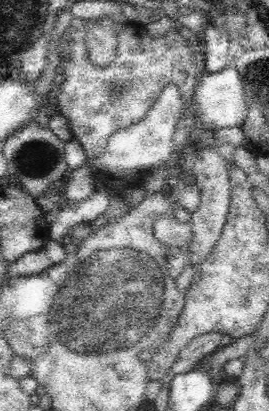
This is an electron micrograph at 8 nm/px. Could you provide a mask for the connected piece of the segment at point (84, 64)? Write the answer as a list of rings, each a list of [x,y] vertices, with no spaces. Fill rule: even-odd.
[[[73,17],[71,24],[65,28],[63,36],[66,38],[66,45],[62,50],[60,66],[65,72],[65,80],[60,84],[60,88],[55,94],[55,104],[57,111],[69,121],[71,125],[72,139],[79,142],[87,159],[97,159],[103,154],[103,149],[107,147],[108,139],[121,128],[128,128],[137,121],[140,121],[145,113],[155,104],[157,97],[165,86],[175,84],[183,96],[193,96],[193,88],[196,88],[199,78],[205,71],[195,64],[192,44],[185,39],[176,28],[172,28],[165,36],[151,37],[147,35],[144,28],[144,20],[136,22],[127,22],[118,26],[118,45],[117,56],[115,60],[106,67],[101,67],[91,63],[87,55],[87,45],[85,38],[87,36],[87,20],[79,17]]]

